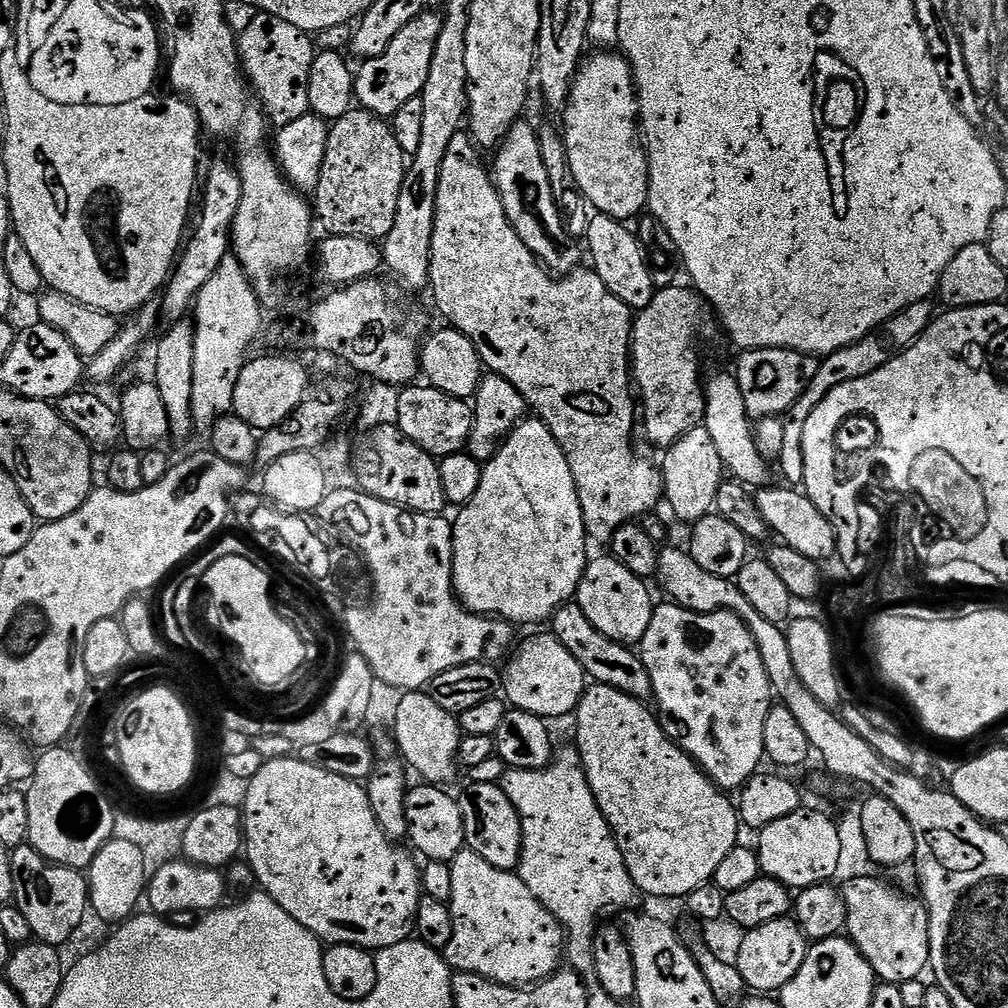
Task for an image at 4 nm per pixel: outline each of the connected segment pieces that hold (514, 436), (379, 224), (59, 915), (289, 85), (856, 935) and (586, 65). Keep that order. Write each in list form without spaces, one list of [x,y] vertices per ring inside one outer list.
[[[525,418],[503,437],[500,449],[492,460],[482,467],[482,482],[478,482],[478,494],[470,498],[470,502],[459,509],[460,512],[452,524],[452,585],[461,604],[470,612],[479,612],[482,616],[495,616],[502,620],[510,620],[513,625],[536,624],[539,620],[547,621],[563,604],[575,597],[584,569],[588,567],[590,541],[584,531],[582,506],[578,498],[578,490],[574,482],[574,474],[570,474],[570,462],[566,462],[566,454],[562,454],[562,446],[550,434],[544,423],[535,418]]]
[[[353,110],[342,118],[331,121],[326,142],[326,158],[322,162],[322,174],[314,193],[314,216],[325,228],[328,236],[353,236],[373,242],[383,241],[394,226],[394,214],[398,214],[398,194],[402,190],[406,157],[394,139],[392,125],[387,119],[372,112]]]
[[[30,846],[11,849],[14,878],[14,907],[22,910],[30,922],[33,937],[39,943],[60,945],[78,929],[84,915],[90,912],[88,878],[83,871],[52,864]]]
[[[256,12],[253,17],[244,29],[239,29],[236,52],[240,55],[240,66],[248,87],[263,108],[269,125],[279,130],[309,115],[310,66],[314,66],[318,48],[309,33],[298,30],[298,26],[283,18],[274,18],[274,14],[265,12]]]
[[[856,876],[842,884],[844,901],[846,902],[846,936],[856,944],[865,956],[866,962],[873,968],[877,981],[886,984],[905,984],[911,980],[919,980],[929,967],[928,963],[928,908],[923,899],[915,895],[907,896],[896,888],[891,888],[884,880],[875,880],[872,876]]]
[[[608,50],[597,52],[600,52],[597,56],[589,55],[580,64],[572,78],[572,90],[562,109],[562,135],[570,174],[574,174],[574,182],[581,194],[596,207],[599,215],[628,222],[631,216],[639,217],[648,206],[648,153],[638,135],[638,109],[632,68],[623,55],[611,56]]]

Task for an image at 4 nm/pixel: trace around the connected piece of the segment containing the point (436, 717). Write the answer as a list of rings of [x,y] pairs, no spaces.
[[[408,690],[401,696],[404,697],[396,704],[396,717],[392,720],[392,728],[396,731],[394,743],[399,755],[402,757],[403,763],[411,771],[413,768],[421,776],[419,778],[421,781],[433,786],[447,785],[447,780],[454,779],[456,772],[458,773],[458,757],[460,755],[460,742],[462,739],[459,719],[453,713],[442,710],[442,706],[438,706],[438,702],[434,702],[434,698],[427,691]]]

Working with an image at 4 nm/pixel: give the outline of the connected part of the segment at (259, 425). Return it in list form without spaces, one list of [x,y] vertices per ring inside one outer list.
[[[288,354],[267,355],[260,356],[257,360],[249,359],[244,365],[234,389],[231,409],[235,416],[242,418],[251,428],[257,430],[273,428],[281,424],[310,391],[308,372],[296,361],[299,359]]]

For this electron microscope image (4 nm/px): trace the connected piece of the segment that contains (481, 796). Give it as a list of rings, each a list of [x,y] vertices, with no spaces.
[[[469,783],[464,793],[459,793],[458,803],[462,810],[462,830],[467,851],[486,858],[490,866],[503,872],[516,872],[522,854],[522,822],[520,812],[514,810],[514,802],[506,798],[499,783]]]

